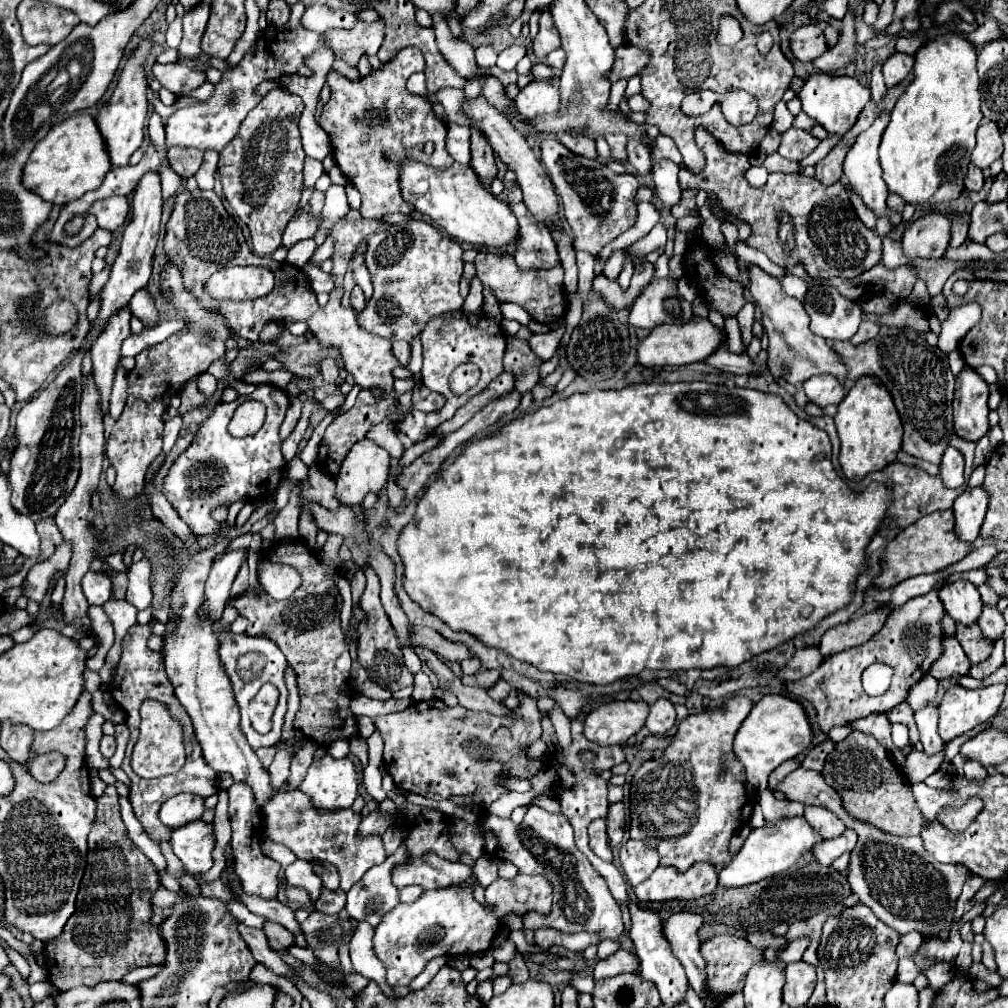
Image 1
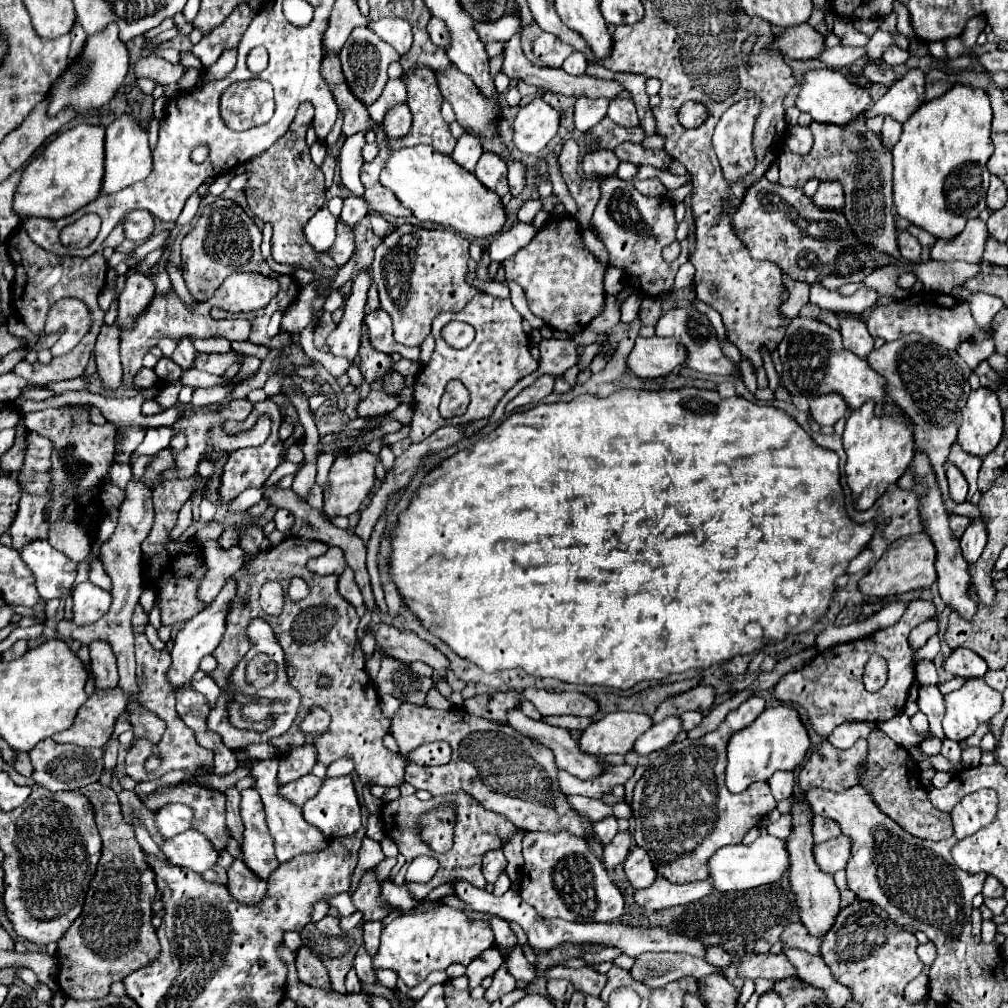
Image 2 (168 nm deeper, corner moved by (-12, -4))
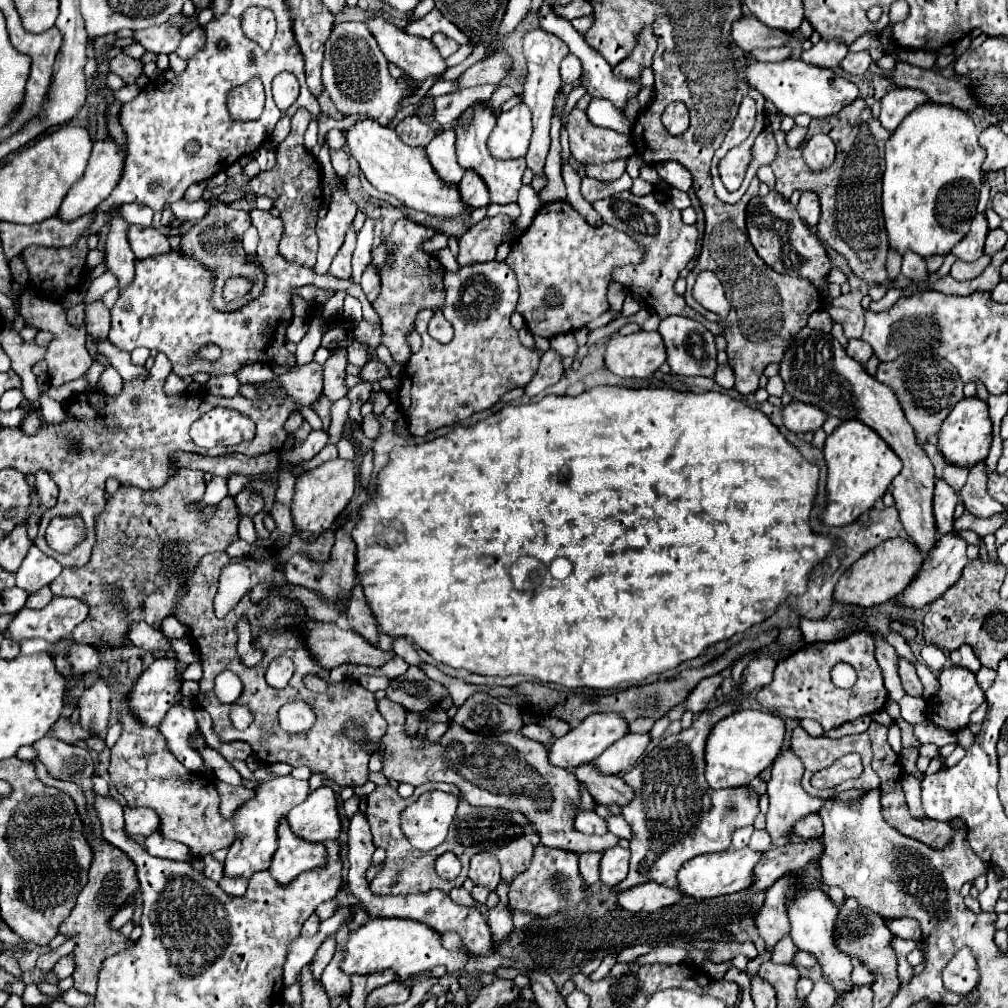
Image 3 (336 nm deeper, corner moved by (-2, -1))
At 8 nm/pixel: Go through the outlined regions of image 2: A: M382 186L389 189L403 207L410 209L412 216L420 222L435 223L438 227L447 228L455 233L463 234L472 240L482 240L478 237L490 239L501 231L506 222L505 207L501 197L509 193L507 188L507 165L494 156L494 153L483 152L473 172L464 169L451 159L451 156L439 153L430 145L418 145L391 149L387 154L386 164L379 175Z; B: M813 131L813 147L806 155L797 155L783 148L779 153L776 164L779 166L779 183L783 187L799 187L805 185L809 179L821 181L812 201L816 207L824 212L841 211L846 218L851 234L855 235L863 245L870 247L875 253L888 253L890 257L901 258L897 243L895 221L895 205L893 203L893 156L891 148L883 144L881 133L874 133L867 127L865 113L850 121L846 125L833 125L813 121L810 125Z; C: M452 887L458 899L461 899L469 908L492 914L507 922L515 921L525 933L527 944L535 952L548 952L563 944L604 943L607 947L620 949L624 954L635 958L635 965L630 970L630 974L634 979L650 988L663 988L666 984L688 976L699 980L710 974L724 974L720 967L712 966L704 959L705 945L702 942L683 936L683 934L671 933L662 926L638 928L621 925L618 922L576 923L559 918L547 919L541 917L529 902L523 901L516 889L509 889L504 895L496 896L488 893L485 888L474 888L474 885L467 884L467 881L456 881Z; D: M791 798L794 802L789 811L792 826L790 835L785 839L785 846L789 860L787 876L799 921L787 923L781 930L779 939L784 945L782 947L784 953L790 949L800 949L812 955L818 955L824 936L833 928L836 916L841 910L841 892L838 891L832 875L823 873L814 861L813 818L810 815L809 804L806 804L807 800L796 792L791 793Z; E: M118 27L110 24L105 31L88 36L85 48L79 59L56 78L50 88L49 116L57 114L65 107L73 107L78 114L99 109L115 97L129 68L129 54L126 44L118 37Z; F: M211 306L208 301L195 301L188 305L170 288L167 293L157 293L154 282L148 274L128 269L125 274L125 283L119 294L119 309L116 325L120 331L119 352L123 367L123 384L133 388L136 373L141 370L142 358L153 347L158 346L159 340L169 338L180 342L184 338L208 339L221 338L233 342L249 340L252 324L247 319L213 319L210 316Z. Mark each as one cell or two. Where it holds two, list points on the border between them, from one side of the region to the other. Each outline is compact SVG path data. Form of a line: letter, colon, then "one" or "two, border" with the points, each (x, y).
A: two, border (473, 172), (486, 187), (500, 198)
B: two, border (821, 182), (824, 180), (835, 180), (841, 185), (844, 195), (841, 210)
C: two, border (635, 958), (641, 952), (670, 951), (686, 952), (700, 956), (703, 959)
D: two, border (799, 920), (811, 935), (821, 940)
E: one
F: two, border (157, 293), (133, 320), (133, 324), (121, 329)

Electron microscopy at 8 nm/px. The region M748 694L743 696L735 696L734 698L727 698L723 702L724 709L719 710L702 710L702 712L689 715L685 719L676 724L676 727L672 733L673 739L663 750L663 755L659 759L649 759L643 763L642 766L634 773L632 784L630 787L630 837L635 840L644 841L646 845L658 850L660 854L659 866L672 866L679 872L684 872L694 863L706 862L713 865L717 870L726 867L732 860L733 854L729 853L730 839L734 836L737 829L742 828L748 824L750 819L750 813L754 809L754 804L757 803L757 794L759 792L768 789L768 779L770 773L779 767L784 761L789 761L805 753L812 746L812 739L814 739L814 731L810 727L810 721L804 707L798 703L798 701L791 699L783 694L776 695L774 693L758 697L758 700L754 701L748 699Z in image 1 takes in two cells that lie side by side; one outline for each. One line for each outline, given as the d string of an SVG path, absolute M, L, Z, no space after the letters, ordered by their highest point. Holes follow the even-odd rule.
M774 693L758 697L751 713L744 719L733 740L736 758L744 765L747 781L759 792L768 789L770 773L784 761L805 753L812 746L814 731L804 707L798 701L783 694Z
M748 694L743 696L735 696L734 698L727 698L723 702L724 709L719 710L716 708L715 710L702 710L702 712L696 714L689 715L685 717L685 719L676 724L676 727L672 733L673 739L666 746L666 749L663 750L663 755L659 759L649 759L643 763L642 766L634 773L634 778L632 779L632 784L630 787L630 837L635 840L644 841L646 845L658 850L658 854L660 854L660 862L659 866L672 866L676 868L679 872L684 872L694 863L706 862L713 865L717 870L726 867L732 860L733 854L729 853L729 843L730 839L734 836L737 829L742 828L748 824L748 820L750 819L750 813L754 809L754 804L757 803L757 794L759 794L759 790L754 788L754 785L750 784L747 781L746 770L744 770L744 765L739 759L736 758L736 754L733 751L733 740L734 736L737 733L738 728L742 725L742 722L748 715L751 713L752 706L754 704L754 699L750 701L748 699Z

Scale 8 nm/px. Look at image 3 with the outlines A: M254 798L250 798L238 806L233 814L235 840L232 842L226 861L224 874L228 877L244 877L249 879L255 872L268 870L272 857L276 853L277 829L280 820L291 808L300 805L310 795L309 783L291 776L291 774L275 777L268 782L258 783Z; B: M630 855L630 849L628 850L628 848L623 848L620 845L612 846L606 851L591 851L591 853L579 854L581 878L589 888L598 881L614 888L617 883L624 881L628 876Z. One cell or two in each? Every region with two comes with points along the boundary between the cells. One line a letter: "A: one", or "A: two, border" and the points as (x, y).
A: one
B: two, border (604, 851), (599, 859), (599, 881)

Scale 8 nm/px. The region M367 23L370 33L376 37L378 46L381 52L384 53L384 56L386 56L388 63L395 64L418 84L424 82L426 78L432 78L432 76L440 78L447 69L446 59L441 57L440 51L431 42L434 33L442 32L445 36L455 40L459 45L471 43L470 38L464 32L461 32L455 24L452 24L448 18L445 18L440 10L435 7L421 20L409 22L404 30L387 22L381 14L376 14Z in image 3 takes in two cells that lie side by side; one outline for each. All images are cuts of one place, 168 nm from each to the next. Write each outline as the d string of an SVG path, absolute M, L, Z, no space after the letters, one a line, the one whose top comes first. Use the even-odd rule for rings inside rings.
M435 7L421 20L409 22L403 31L407 34L427 39L432 39L433 34L436 32L442 32L445 36L449 36L452 40L455 40L459 45L471 43L470 38L464 32L461 32L455 24L452 24L448 18L445 18L440 10Z
M376 14L367 22L370 33L376 37L378 46L388 63L395 64L407 76L414 79L418 84L424 82L426 78L440 78L446 72L446 59L441 57L440 51L431 42L431 39L416 35L407 34L401 28L387 22L381 14Z

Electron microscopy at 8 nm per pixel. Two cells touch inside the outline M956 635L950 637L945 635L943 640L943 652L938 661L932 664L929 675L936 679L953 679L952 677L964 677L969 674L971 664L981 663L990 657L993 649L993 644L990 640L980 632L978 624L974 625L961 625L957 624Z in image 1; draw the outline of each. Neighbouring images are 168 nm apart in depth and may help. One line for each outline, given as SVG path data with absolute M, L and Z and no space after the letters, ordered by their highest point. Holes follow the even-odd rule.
M957 624L955 634L971 664L981 663L990 657L993 644L982 635L978 624L967 626Z
M945 635L943 640L943 652L938 661L932 664L929 675L936 679L953 679L952 677L964 677L969 674L971 662L962 650L956 636Z

